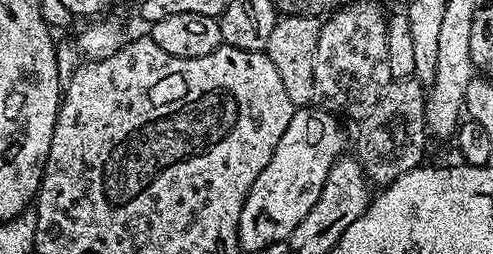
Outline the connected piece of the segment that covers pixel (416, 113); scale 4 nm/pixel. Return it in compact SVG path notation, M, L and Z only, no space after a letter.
M394 79L380 95L376 107L362 118L358 129L356 160L362 166L367 182L378 187L391 185L400 175L419 168L426 153L427 90L415 79Z

